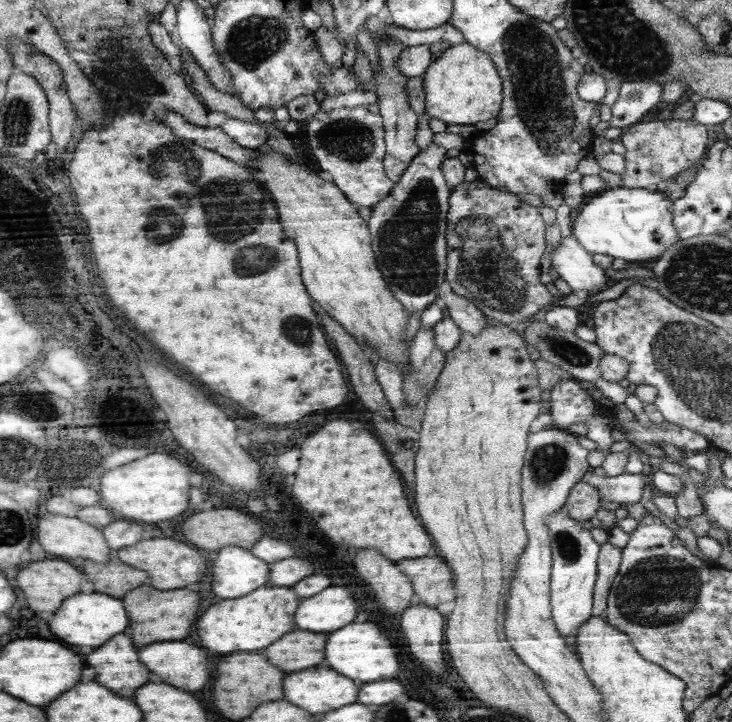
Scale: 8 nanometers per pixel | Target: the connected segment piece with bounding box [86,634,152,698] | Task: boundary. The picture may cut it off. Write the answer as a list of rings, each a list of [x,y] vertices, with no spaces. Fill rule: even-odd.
[[[118,634],[106,646],[96,648],[86,656],[88,666],[96,670],[98,684],[114,688],[120,696],[134,696],[134,692],[150,682],[150,670],[140,662],[138,648],[132,644],[130,636]]]

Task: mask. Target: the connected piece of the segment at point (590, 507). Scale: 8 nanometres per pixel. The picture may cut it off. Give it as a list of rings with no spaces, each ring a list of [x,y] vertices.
[[[582,481],[574,486],[564,507],[574,520],[590,520],[601,508],[600,499],[594,482]]]

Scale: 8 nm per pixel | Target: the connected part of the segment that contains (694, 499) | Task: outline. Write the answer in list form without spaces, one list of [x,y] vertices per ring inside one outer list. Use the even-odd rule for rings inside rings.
[[[667,460],[658,461],[657,468],[668,474],[676,475],[683,482],[682,494],[675,498],[678,514],[682,518],[688,519],[704,512],[704,505],[696,489],[697,484],[692,480],[687,470]]]

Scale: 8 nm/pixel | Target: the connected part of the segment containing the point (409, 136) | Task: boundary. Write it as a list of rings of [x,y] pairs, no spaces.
[[[379,36],[379,44],[376,47],[378,49],[380,69],[373,74],[373,77],[376,83],[375,93],[378,96],[377,105],[380,108],[378,112],[384,117],[385,144],[388,146],[388,154],[385,156],[384,167],[386,176],[392,177],[393,182],[397,184],[401,176],[405,174],[405,170],[409,167],[409,164],[416,158],[416,154],[420,152],[420,148],[414,142],[416,128],[418,128],[416,126],[416,118],[418,116],[416,116],[416,112],[410,106],[408,92],[406,92],[406,86],[404,86],[407,83],[408,76],[397,67],[399,56],[407,46],[388,37],[382,39],[382,36]]]

